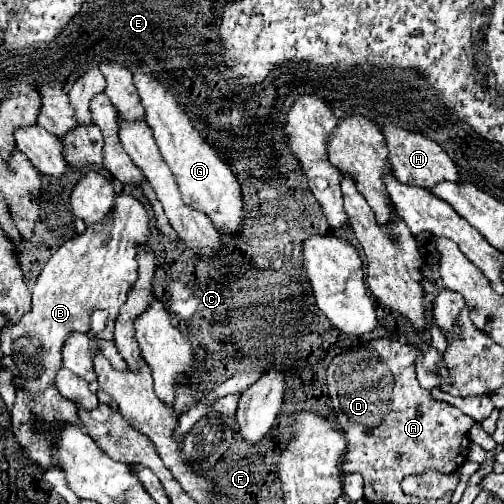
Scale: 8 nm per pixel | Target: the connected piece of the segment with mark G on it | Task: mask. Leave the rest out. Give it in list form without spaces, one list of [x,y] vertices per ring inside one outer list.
[[[134,70],[134,86],[142,98],[146,122],[152,128],[162,158],[170,166],[176,184],[180,186],[184,202],[188,202],[188,206],[192,206],[194,210],[208,214],[216,230],[224,236],[238,236],[244,228],[244,198],[238,178],[232,174],[228,164],[220,156],[216,156],[216,152],[202,140],[184,110],[176,104],[174,96],[160,82]]]

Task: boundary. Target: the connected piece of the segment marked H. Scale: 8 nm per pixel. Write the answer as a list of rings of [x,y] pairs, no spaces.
[[[384,126],[382,128],[384,136],[386,136],[386,144],[388,144],[388,160],[394,168],[394,176],[398,178],[398,182],[402,184],[410,184],[410,186],[420,186],[426,190],[432,190],[436,184],[440,182],[460,182],[458,176],[458,168],[456,164],[448,158],[448,154],[430,138],[418,134],[418,132],[408,132],[402,130],[398,126]]]

